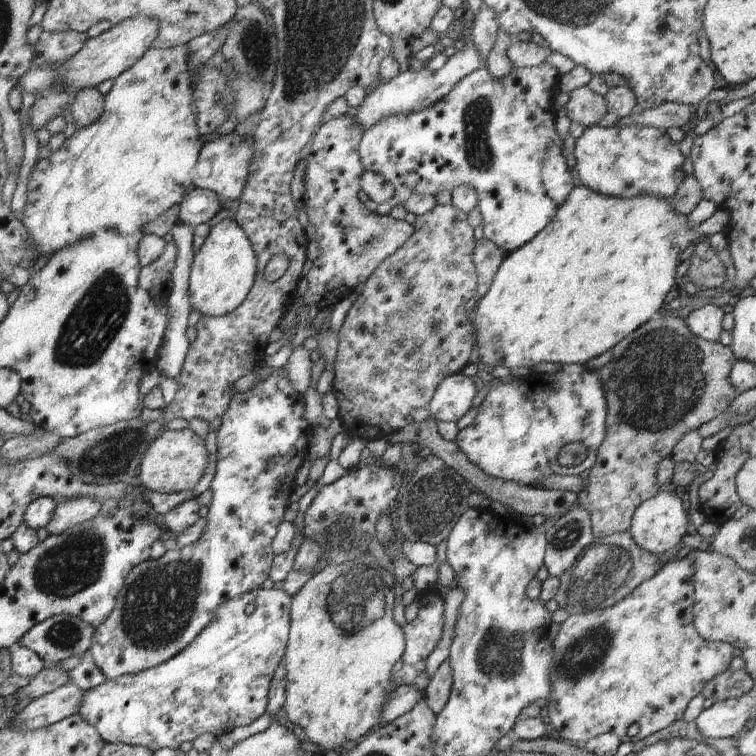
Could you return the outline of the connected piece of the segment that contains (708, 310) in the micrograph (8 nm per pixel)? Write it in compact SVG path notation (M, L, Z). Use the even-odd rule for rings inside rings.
M709 304L694 309L685 318L685 322L696 336L707 341L716 342L723 331L722 321L724 315L722 308Z

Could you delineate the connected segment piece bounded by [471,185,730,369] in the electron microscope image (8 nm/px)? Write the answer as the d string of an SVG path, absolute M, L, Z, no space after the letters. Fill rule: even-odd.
M586 185L575 186L574 190L560 205L559 211L554 215L554 219L540 230L530 242L504 257L492 284L485 293L482 293L482 298L475 306L471 316L472 322L476 324L475 334L479 358L488 366L508 366L510 369L516 368L516 366L523 366L533 369L534 365L540 364L540 362L559 362L561 365L578 365L582 363L584 365L588 360L604 354L606 350L614 348L637 328L657 316L657 311L662 308L668 293L674 288L676 279L682 272L687 252L698 240L709 238L716 232L725 232L729 220L728 211L718 209L704 222L691 225L686 215L678 214L673 210L668 199L649 194L618 198L606 196ZM494 338L500 338L500 346L494 346Z

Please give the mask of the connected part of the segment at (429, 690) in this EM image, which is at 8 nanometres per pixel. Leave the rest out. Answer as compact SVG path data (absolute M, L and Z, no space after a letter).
M449 658L446 659L435 672L434 678L430 680L424 690L425 703L430 710L437 715L442 712L448 702L453 685L453 672L450 668Z

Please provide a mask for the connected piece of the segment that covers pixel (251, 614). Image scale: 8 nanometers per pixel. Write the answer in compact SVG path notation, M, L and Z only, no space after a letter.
M262 587L222 602L212 613L211 622L206 625L204 630L200 631L200 634L198 634L183 651L180 651L175 657L158 666L113 679L106 679L106 682L103 682L95 689L85 691L78 713L96 728L105 743L140 745L141 747L150 749L152 752L163 748L178 749L182 742L186 742L186 740L192 742L195 738L198 738L200 734L204 734L204 732L208 732L208 734L212 734L212 736L218 738L227 730L229 731L236 727L245 727L246 725L252 724L257 718L260 718L260 716L266 713L271 680L280 661L285 655L285 648L287 647L289 639L289 610L291 609L291 602L291 596L283 588L278 590L273 588L263 589Z

